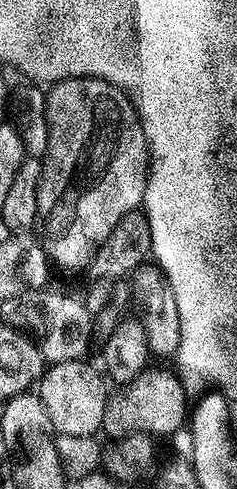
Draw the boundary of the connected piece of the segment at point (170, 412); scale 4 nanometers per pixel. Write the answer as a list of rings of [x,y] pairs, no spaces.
[[[155,365],[147,367],[139,373],[132,381],[123,384],[117,388],[107,398],[106,407],[104,411],[104,421],[102,422],[103,432],[109,434],[109,438],[122,438],[126,435],[148,434],[152,437],[159,437],[158,435],[170,435],[176,432],[181,426],[185,426],[188,419],[188,412],[190,409],[189,394],[184,387],[182,380],[178,378],[173,370],[166,370]]]

